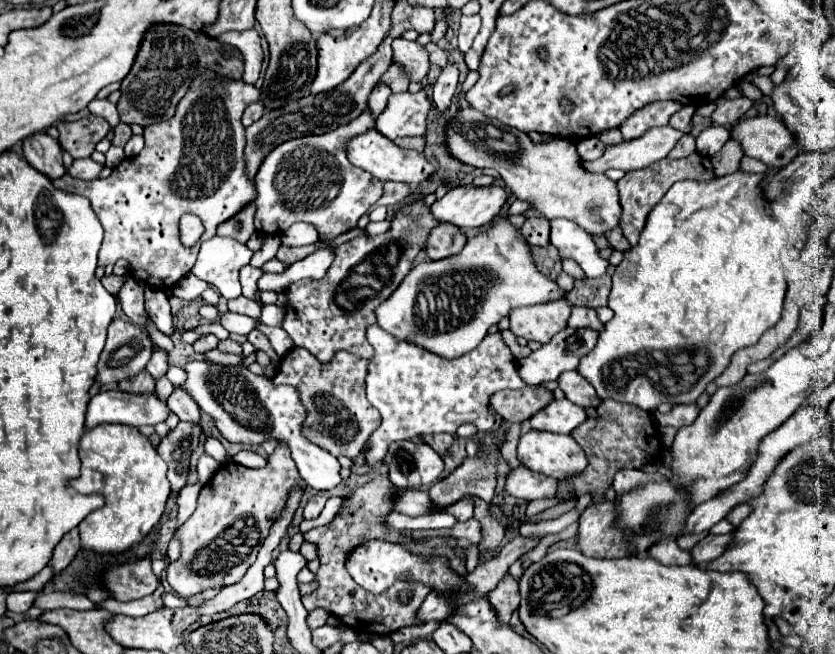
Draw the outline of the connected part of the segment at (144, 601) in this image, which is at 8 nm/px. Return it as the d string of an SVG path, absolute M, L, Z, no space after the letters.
M160 581L156 591L151 595L145 596L144 598L126 603L115 599L107 599L98 604L98 607L106 609L113 614L124 614L132 617L145 616L146 614L159 610L165 606L161 600L161 596L164 592L165 589Z

